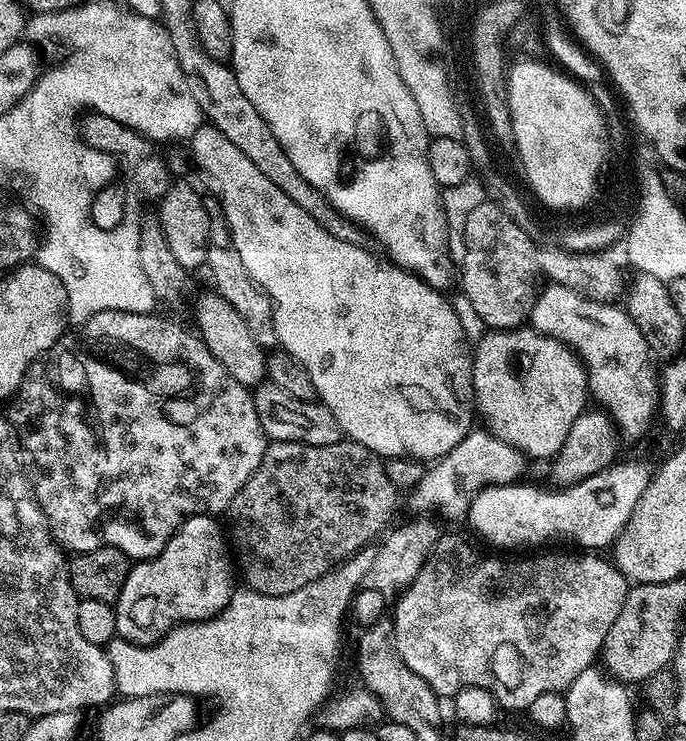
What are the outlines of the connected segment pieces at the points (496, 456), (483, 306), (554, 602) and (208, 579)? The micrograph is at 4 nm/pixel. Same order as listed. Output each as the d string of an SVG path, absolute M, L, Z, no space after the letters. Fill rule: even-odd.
M473 430L466 434L462 442L458 442L458 446L454 446L454 450L441 456L425 471L418 492L419 495L424 495L426 503L437 508L437 513L445 512L448 516L464 518L467 517L473 498L483 488L523 481L528 464L530 465L529 457L514 446L502 442L502 438L487 430Z
M486 202L467 216L464 241L466 262L462 265L464 273L458 276L459 283L460 280L464 283L463 294L470 298L489 329L521 327L531 317L538 295L537 249L532 248L533 237L527 236L506 210Z
M441 535L436 548L427 562L422 566L418 578L410 582L408 587L399 593L400 601L396 604L396 616L391 617L392 632L396 636L398 654L422 682L426 682L436 691L437 697L452 698L464 687L481 687L488 691L501 709L522 708L528 710L539 695L547 692L563 693L572 685L574 678L582 674L582 670L593 667L597 663L604 647L604 639L610 634L610 626L614 626L614 618L622 614L622 602L626 602L626 594L630 587L627 576L621 574L611 559L603 560L600 554L576 554L567 556L564 552L552 552L549 556L532 554L529 560L495 560L492 556L479 556L460 536Z
M209 515L192 516L157 556L133 563L126 586L122 586L122 594L114 605L116 635L135 644L157 644L179 624L219 616L237 588L234 556L221 521Z

